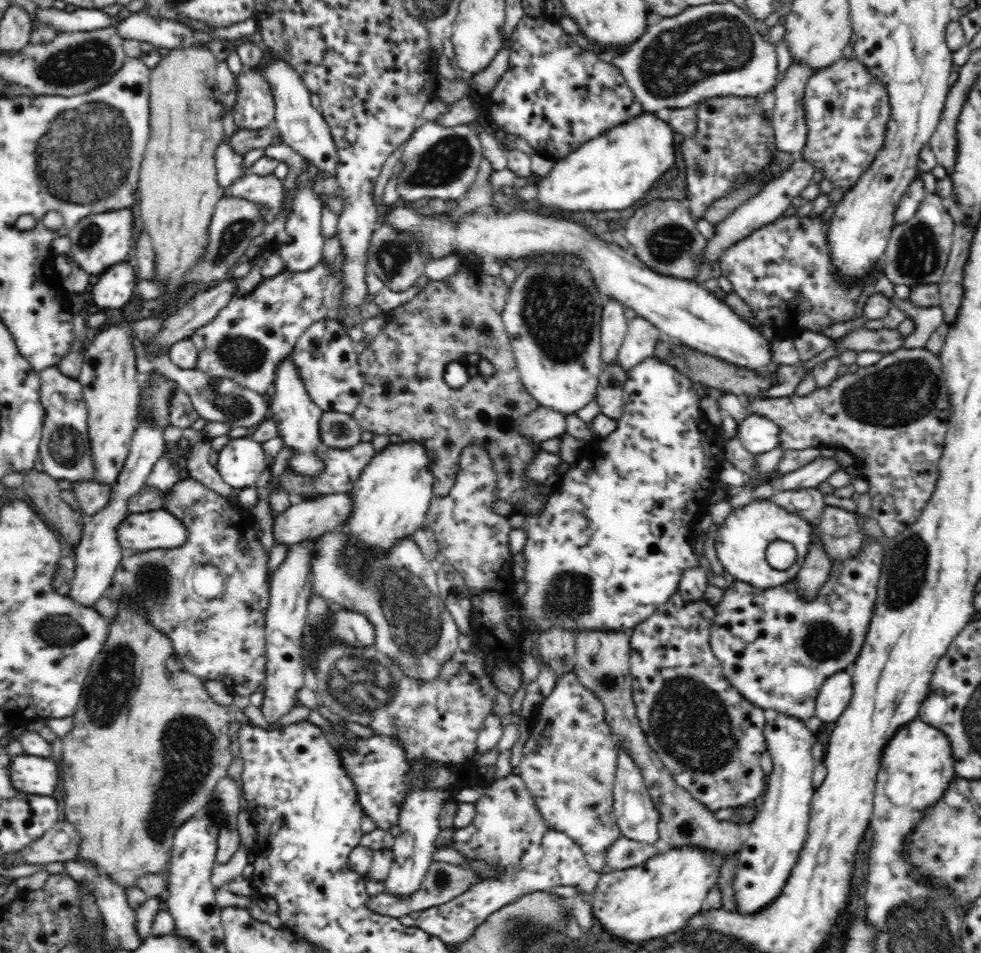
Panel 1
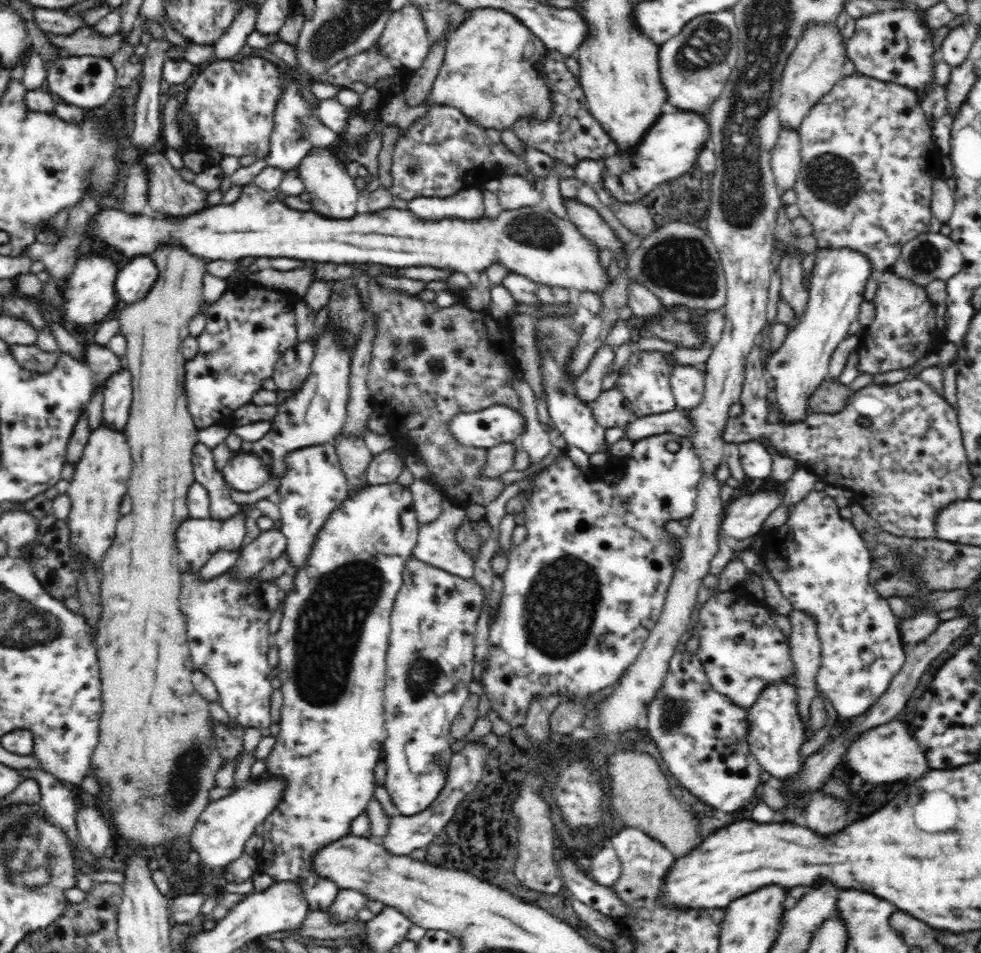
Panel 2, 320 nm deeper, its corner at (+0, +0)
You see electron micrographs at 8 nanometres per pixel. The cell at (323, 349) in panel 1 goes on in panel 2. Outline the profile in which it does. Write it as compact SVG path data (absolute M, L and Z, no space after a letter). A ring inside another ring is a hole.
M311 339L296 342L296 346L288 348L275 364L271 377L277 390L296 391L308 378L311 372L311 362L315 355L315 347Z

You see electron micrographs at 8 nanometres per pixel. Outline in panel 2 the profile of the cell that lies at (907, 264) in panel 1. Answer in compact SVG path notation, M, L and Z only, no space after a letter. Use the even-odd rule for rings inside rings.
M928 232L919 235L916 239L906 242L900 250L900 256L890 271L898 277L912 280L912 283L925 287L933 280L948 280L959 274L962 268L963 256L961 250L955 245L949 236L943 236L940 232L932 234Z

